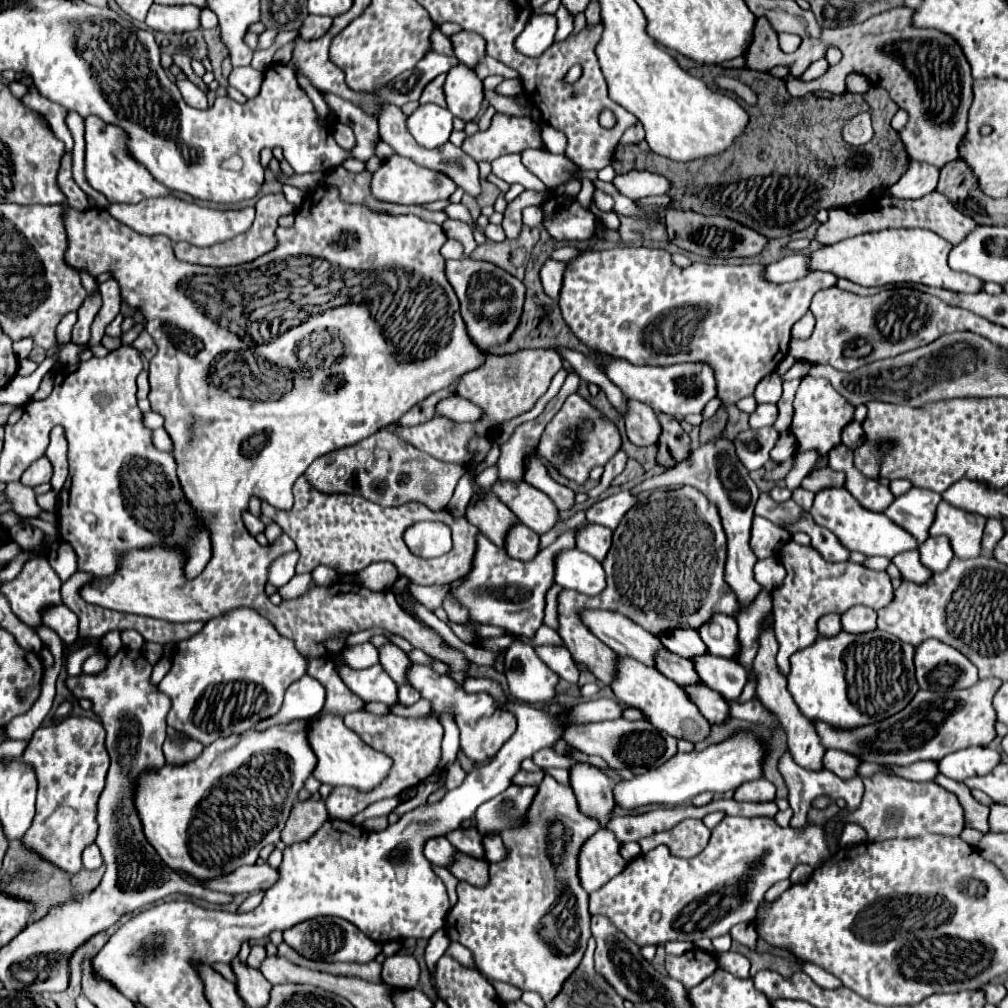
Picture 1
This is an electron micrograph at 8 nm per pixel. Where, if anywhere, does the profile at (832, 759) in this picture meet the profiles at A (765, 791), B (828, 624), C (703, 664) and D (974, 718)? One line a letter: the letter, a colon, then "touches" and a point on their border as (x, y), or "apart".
A: apart
B: apart
C: apart
D: touches (845, 752)

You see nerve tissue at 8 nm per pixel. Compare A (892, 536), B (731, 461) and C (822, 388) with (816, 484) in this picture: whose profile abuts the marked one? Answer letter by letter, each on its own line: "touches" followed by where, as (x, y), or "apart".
A: touches (829, 487)
B: apart
C: touches (819, 469)

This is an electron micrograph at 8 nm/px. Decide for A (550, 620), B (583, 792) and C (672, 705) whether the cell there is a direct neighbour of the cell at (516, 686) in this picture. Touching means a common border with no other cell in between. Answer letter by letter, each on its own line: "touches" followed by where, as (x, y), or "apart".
A: apart
B: apart
C: apart

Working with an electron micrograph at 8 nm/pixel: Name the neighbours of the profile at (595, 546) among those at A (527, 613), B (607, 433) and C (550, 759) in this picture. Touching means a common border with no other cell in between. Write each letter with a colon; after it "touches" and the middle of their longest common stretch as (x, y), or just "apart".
A: touches (574, 537)
B: apart
C: apart

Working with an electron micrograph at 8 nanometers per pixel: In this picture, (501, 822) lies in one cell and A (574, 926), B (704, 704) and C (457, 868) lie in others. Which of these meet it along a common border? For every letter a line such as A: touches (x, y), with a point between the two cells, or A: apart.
A: touches (527, 815)
B: apart
C: apart

